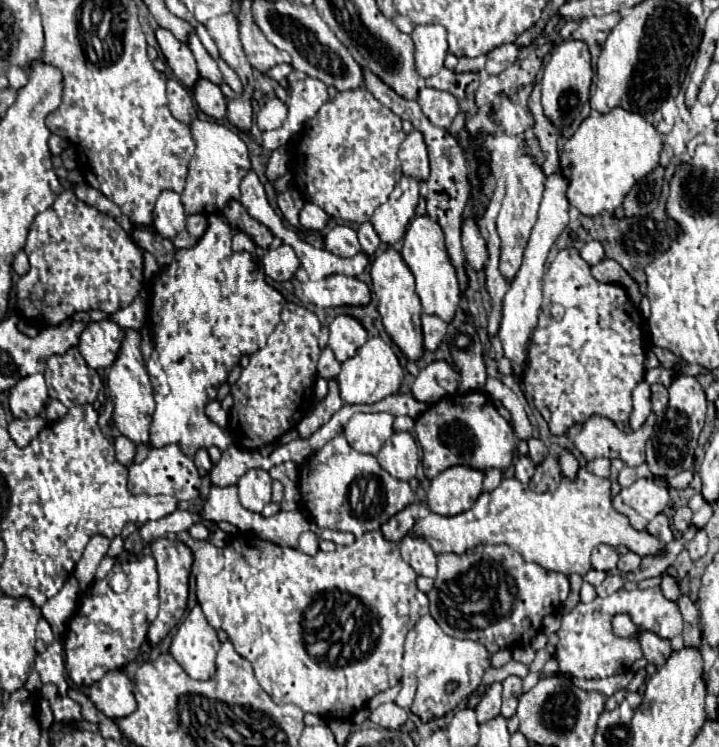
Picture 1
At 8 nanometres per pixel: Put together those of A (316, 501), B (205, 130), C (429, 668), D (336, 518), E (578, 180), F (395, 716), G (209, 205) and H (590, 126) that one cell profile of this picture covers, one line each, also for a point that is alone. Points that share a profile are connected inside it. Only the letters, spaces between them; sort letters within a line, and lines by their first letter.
A D
B G
C
E H
F

